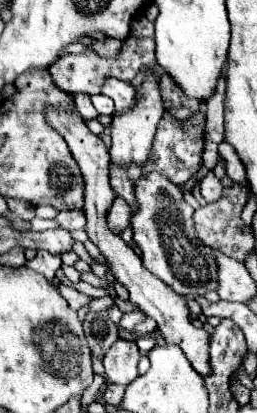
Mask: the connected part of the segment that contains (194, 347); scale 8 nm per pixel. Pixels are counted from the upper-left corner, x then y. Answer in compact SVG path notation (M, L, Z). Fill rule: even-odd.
M47 105L45 107L45 119L57 133L61 133L61 137L69 145L69 151L73 153L73 159L77 161L77 165L83 173L83 179L85 179L83 211L85 211L85 217L87 217L85 233L89 235L89 241L101 251L101 255L105 257L107 267L113 271L115 279L129 289L129 301L135 303L147 317L153 317L157 321L157 327L159 327L163 339L167 343L177 345L185 353L185 357L189 359L191 367L199 375L207 377L211 373L211 367L209 367L209 339L211 339L211 335L203 327L195 327L191 323L191 313L187 309L187 299L183 295L175 293L173 289L169 289L169 285L165 285L161 279L153 277L153 273L149 273L143 267L141 257L119 235L115 235L107 227L107 213L109 213L109 209L113 205L113 199L115 199L115 193L109 185L109 149L105 147L105 143L97 135L93 135L87 129L85 121L77 115L77 111Z

